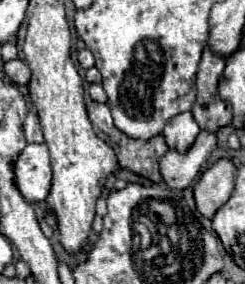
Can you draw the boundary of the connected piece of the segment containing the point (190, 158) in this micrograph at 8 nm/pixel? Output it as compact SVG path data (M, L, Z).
M201 130L193 142L193 146L187 152L179 152L179 150L169 150L163 160L159 162L163 180L169 188L187 188L195 176L199 174L201 164L209 158L209 154L215 150L217 146L217 136L215 132L209 130Z

